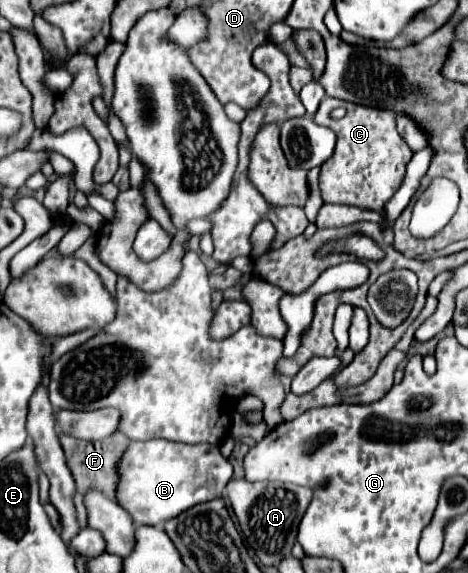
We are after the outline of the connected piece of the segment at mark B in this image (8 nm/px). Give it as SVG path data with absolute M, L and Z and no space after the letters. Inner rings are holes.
M165 439L131 441L119 465L121 479L117 487L117 499L123 505L123 509L133 517L135 525L163 525L163 521L177 517L179 513L183 513L185 509L197 503L221 497L231 475L233 475L233 465L225 457L221 457L217 445L205 445L205 443L185 445L185 443L173 443Z

